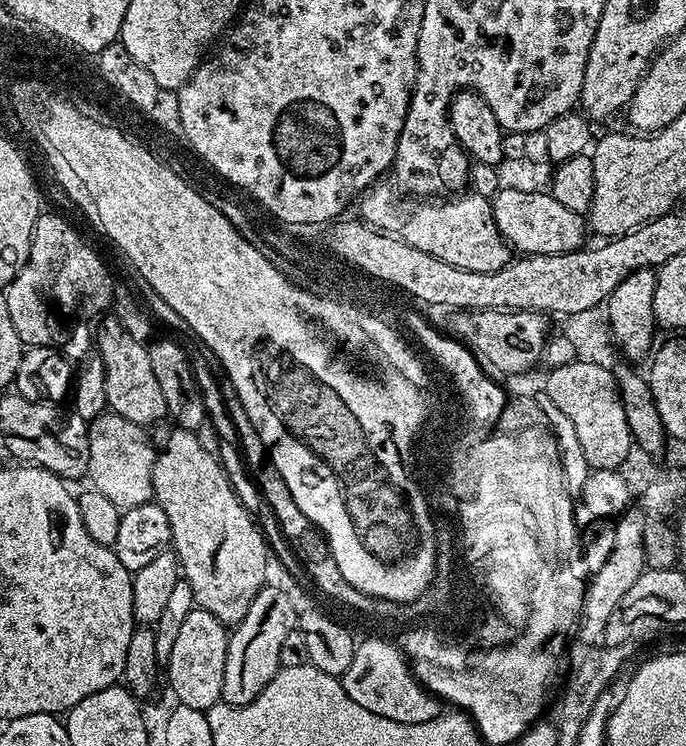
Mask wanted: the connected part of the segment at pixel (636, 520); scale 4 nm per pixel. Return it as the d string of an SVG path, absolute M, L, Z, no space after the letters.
M636 506L629 507L628 511L621 512L615 521L614 550L610 553L610 562L602 566L602 570L591 573L584 589L584 602L581 606L578 633L584 646L596 646L603 641L606 622L610 622L610 614L618 610L618 602L626 598L626 590L638 582L638 578L646 570L643 552L643 526L645 514L639 512Z

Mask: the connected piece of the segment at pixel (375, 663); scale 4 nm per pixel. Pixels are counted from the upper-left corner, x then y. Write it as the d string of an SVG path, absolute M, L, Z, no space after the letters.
M368 638L364 641L361 639L357 643L355 658L351 660L340 681L346 694L358 706L394 722L418 725L432 721L442 712L439 699L414 677L407 659L393 641L388 642L382 638Z

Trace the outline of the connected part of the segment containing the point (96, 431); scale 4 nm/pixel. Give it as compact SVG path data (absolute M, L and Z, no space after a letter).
M103 412L89 423L87 477L92 480L91 485L121 511L153 499L152 474L157 451L145 432L141 425L113 412Z

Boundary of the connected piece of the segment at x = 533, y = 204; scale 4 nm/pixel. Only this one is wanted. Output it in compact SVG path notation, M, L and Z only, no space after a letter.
M501 188L491 197L494 222L504 239L517 253L530 256L549 256L563 252L576 252L585 247L586 220L581 213L562 206L551 191L526 193Z

